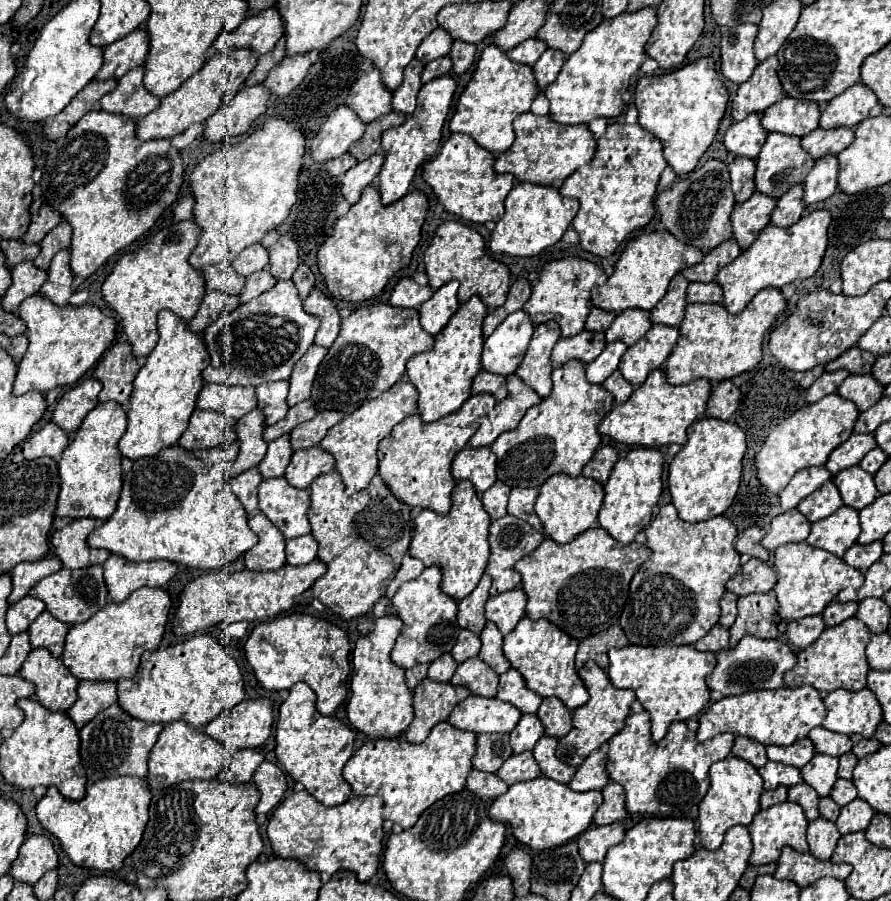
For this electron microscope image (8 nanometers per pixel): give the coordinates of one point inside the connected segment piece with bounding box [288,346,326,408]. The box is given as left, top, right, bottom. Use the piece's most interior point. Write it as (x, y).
(302, 378)

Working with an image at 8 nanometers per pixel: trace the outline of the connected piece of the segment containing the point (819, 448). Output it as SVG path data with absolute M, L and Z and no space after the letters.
M830 394L814 404L808 404L794 412L790 418L782 420L766 438L760 452L756 454L756 472L760 484L768 492L780 492L790 478L810 466L826 464L830 452L840 446L852 434L854 422L858 418L858 410L850 400L840 398L838 394Z

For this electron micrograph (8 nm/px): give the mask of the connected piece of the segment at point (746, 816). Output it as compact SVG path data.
M726 756L724 760L712 764L710 768L710 788L704 796L704 800L698 806L698 836L704 848L716 850L720 848L724 840L724 832L736 824L748 826L752 822L754 814L760 810L758 800L762 794L762 778L758 770L734 756Z

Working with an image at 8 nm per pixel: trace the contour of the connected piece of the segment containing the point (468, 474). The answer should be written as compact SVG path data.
M462 448L450 468L454 480L470 480L478 494L486 492L496 482L496 456L490 448Z

